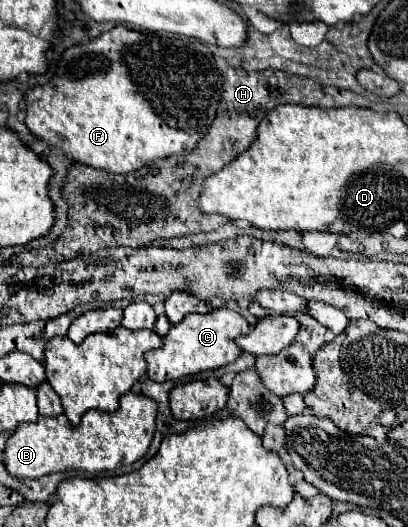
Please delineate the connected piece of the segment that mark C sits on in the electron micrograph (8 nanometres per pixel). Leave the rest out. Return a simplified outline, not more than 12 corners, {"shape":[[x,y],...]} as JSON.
{"shape":[[227,307],[187,315],[145,353],[151,381],[225,367],[249,323]]}

